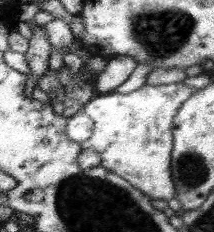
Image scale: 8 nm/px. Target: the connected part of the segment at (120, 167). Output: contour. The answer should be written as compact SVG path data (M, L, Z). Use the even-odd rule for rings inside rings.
M183 82L157 86L144 83L129 92L120 89L95 95L82 109L93 120L94 128L90 139L83 141L80 148L96 151L101 156L101 166L126 179L150 199L173 199L173 120L195 90Z

